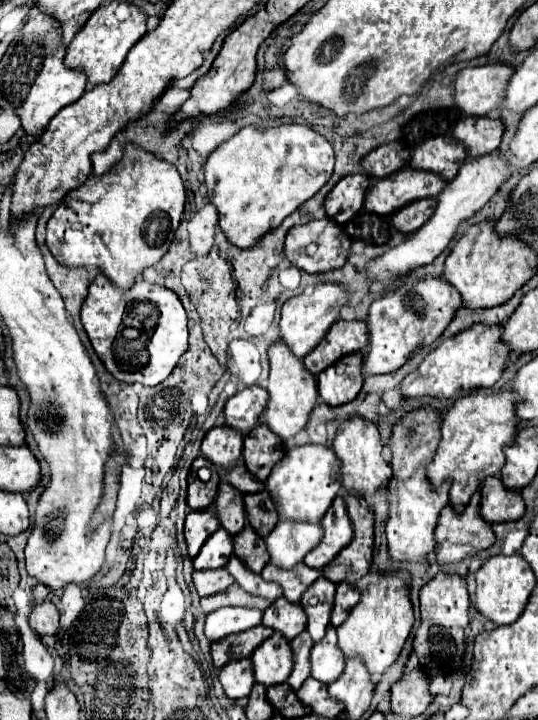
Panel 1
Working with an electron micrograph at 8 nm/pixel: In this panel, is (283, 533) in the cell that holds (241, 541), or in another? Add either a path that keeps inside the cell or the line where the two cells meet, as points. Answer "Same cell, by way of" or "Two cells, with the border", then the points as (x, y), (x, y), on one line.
Two cells, with the border (265, 539), (265, 545), (270, 557), (269, 563)

